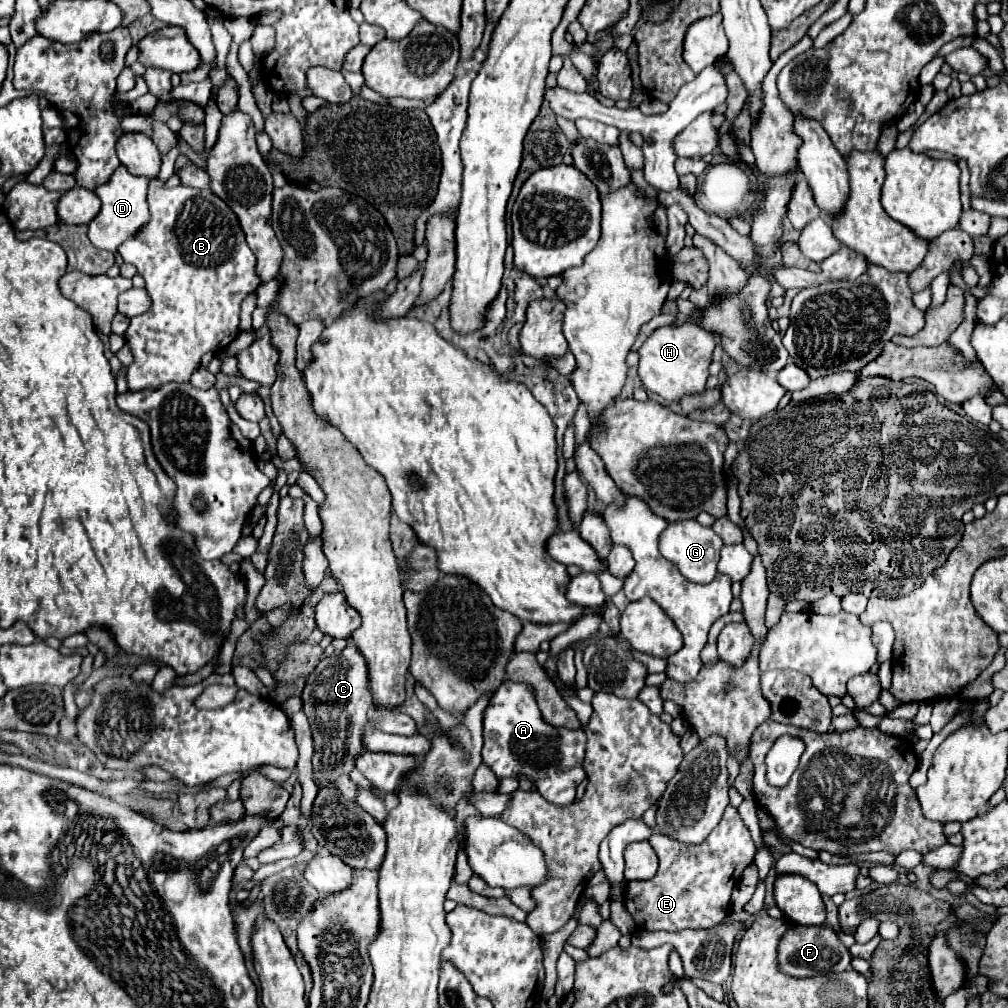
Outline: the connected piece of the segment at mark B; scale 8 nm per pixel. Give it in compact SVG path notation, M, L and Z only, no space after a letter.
M152 179L148 187L148 205L152 219L138 237L122 243L118 253L126 263L132 263L146 281L152 297L152 307L130 319L124 337L132 349L134 361L126 367L128 391L160 389L166 383L188 383L200 367L200 357L210 351L226 349L238 335L240 303L258 289L254 273L254 253L250 251L244 231L226 201L210 189L192 189L186 185L166 187L164 181Z

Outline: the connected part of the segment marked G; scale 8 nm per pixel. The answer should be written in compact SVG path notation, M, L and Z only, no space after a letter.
M696 519L678 521L678 523L670 523L666 533L662 533L660 549L668 561L674 561L678 565L682 575L686 575L692 583L704 585L716 577L716 565L718 565L720 549L722 549L722 539L718 535L714 535L714 531L710 527L700 525Z

